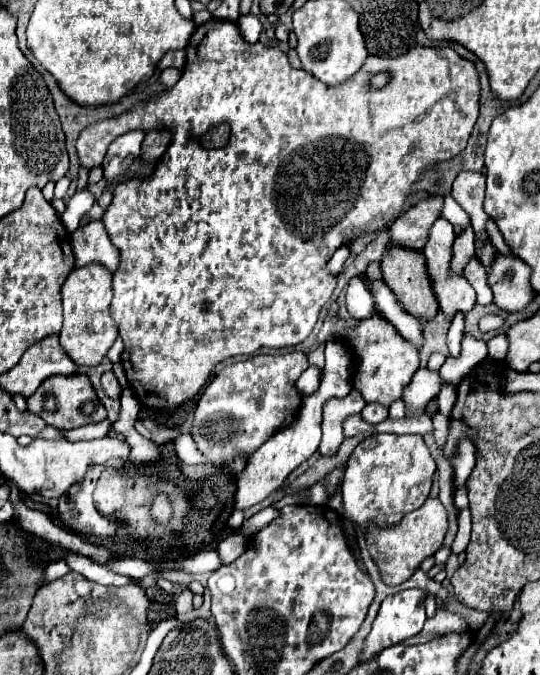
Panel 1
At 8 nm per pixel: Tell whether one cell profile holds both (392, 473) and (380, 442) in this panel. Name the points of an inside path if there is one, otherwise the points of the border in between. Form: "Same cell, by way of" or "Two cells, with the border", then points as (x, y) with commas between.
Same cell, by way of (397, 465)

